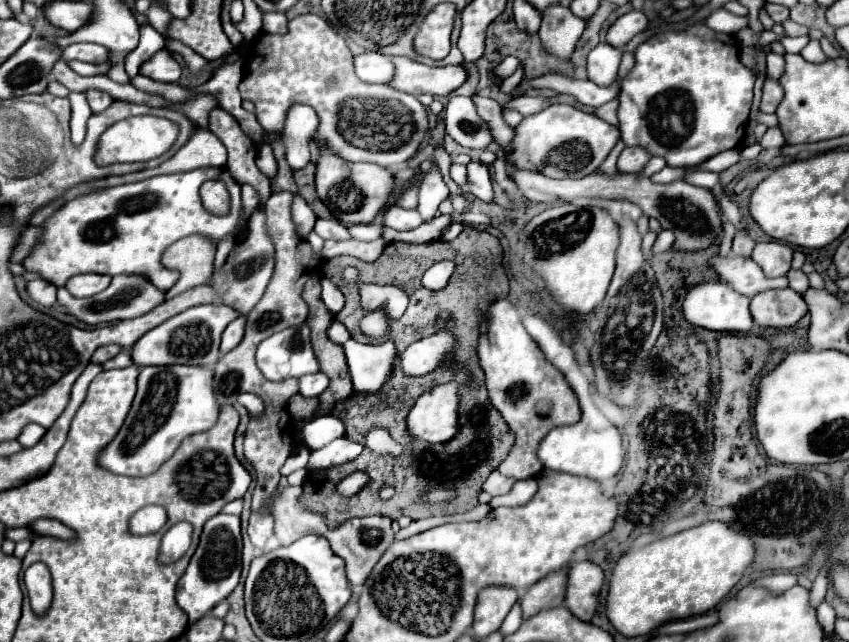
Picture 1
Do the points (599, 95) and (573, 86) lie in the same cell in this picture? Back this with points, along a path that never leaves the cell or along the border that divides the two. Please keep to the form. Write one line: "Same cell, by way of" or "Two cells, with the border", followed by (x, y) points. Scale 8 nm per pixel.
Same cell, by way of (586, 87)

